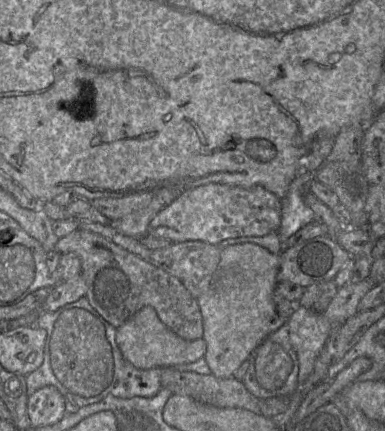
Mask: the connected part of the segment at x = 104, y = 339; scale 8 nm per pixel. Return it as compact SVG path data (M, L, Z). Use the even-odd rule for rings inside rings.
M86 296L47 312L39 310L35 325L47 333L42 364L25 376L27 395L52 385L66 398L66 413L113 395L120 398L153 397L162 388L160 368L139 369L122 355L116 342L116 328L94 309Z

